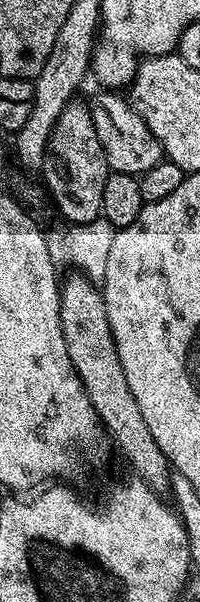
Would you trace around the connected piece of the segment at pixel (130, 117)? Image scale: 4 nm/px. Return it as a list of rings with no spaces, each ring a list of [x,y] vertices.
[[[101,92],[88,103],[91,120],[94,121],[95,131],[98,132],[99,140],[102,141],[103,152],[106,153],[107,164],[110,171],[115,174],[131,174],[140,176],[146,174],[155,164],[163,160],[163,151],[159,140],[147,128],[143,116],[133,110],[133,103],[128,97],[119,95],[117,92]]]

